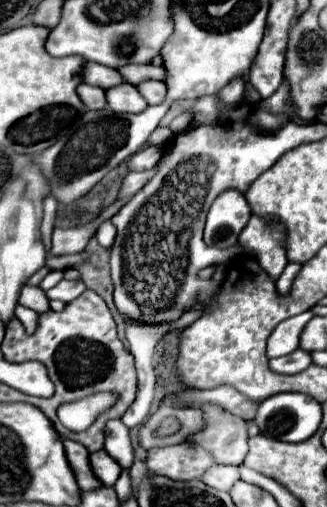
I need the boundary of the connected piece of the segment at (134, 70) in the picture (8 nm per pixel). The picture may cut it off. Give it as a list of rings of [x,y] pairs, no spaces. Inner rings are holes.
[[[128,64],[118,68],[120,76],[128,84],[140,84],[144,80],[162,80],[164,78],[164,68],[162,66],[152,66],[152,64]]]

